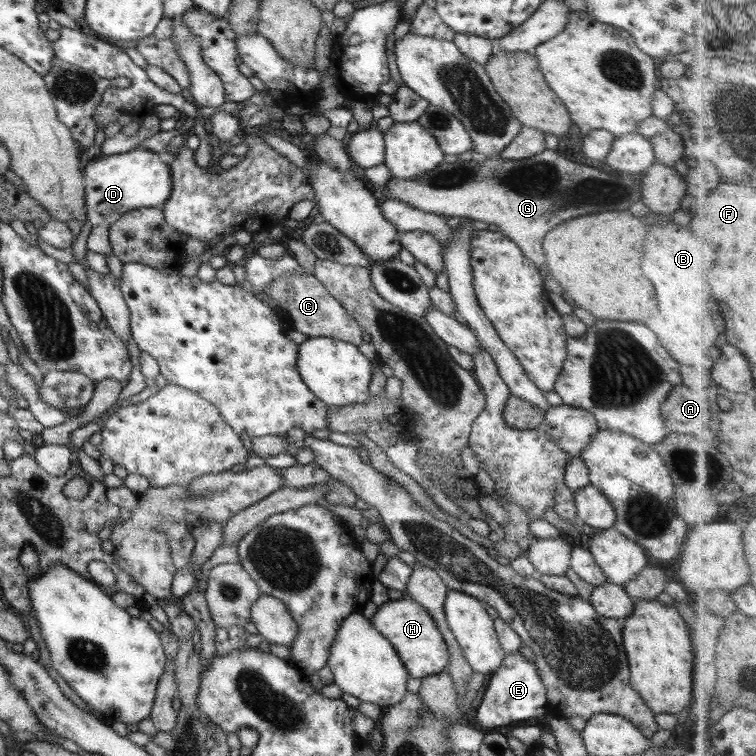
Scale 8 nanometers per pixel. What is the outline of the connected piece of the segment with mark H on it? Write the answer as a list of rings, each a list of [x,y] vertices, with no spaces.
[[[412,597],[389,600],[377,608],[371,618],[376,630],[387,638],[401,658],[410,678],[423,679],[445,670],[450,662],[447,644],[430,613]]]

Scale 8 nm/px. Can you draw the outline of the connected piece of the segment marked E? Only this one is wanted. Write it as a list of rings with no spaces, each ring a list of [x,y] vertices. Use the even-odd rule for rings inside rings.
[[[518,650],[506,654],[502,666],[492,674],[484,698],[476,710],[476,720],[480,726],[492,730],[538,718],[548,710],[546,687],[537,672],[537,666]]]

